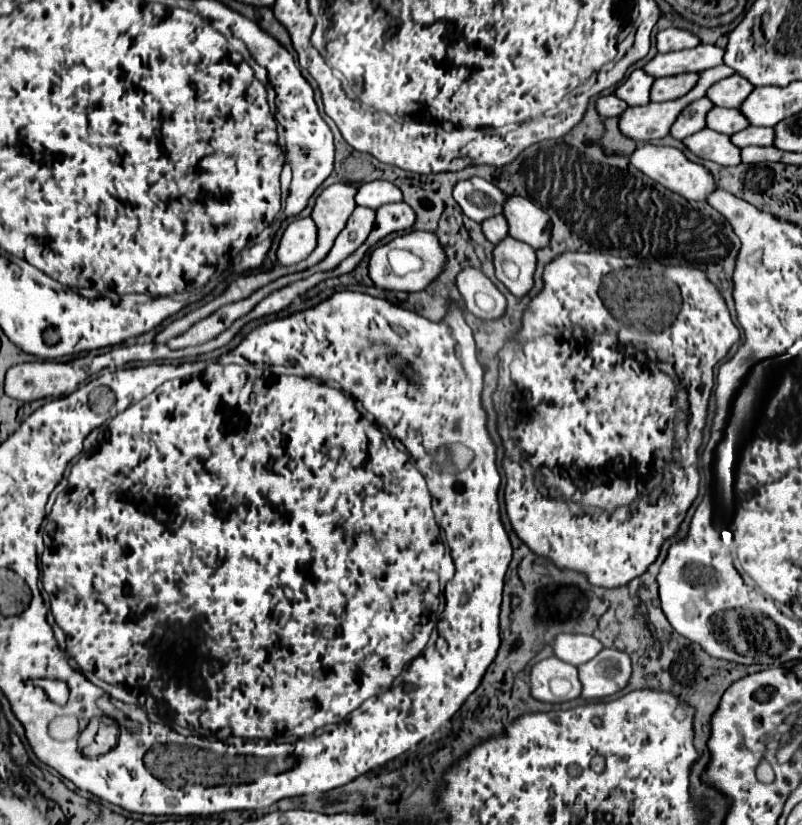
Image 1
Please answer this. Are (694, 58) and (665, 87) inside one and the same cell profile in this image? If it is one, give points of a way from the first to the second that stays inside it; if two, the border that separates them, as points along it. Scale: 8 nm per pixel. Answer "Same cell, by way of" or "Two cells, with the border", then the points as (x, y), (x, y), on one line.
Two cells, with the border (655, 79), (660, 79), (661, 77), (672, 77), (682, 75), (683, 73), (699, 74)

